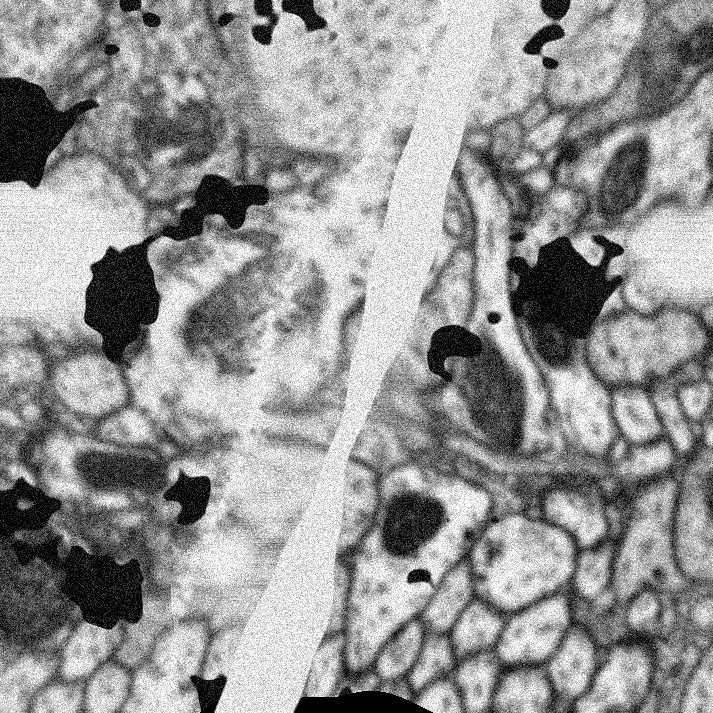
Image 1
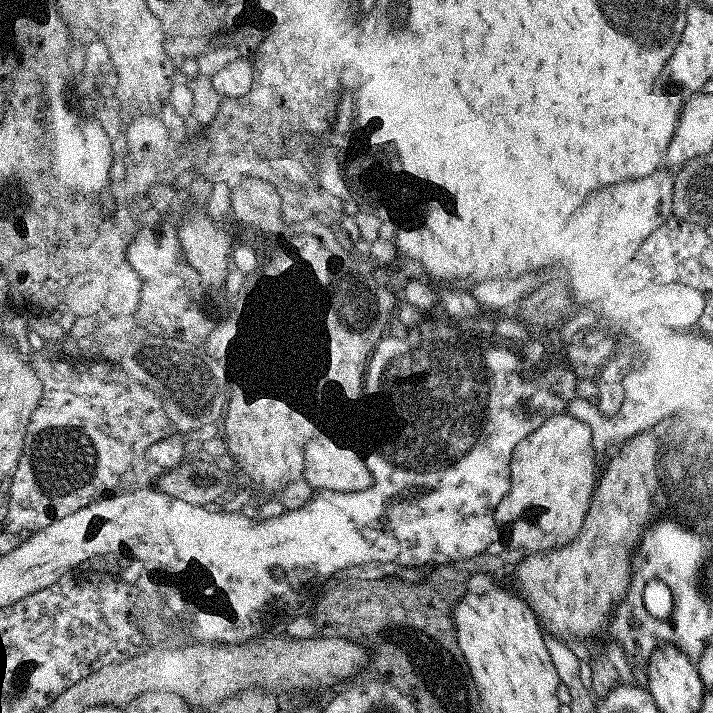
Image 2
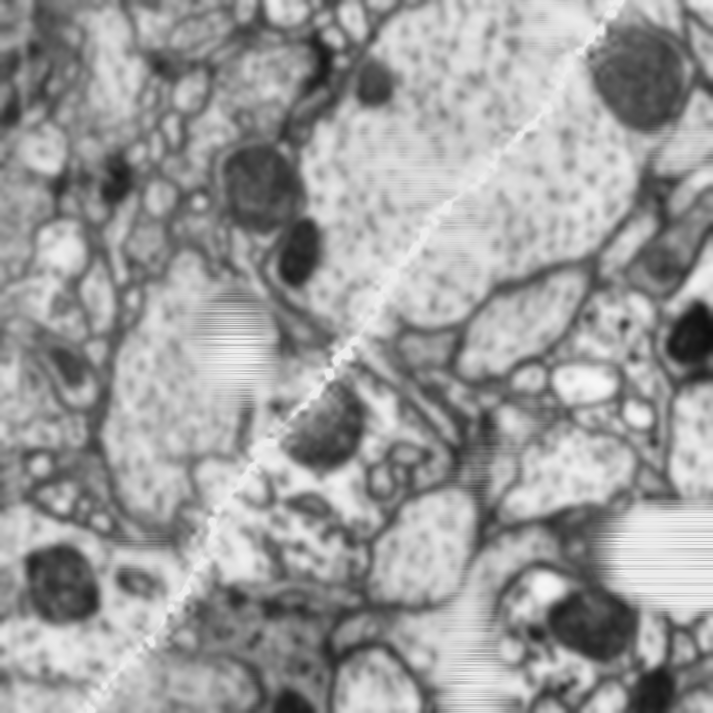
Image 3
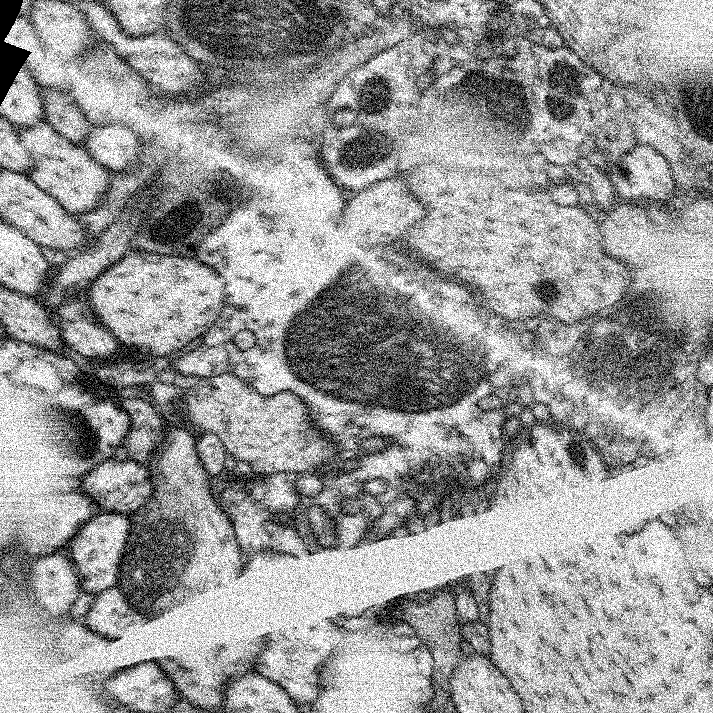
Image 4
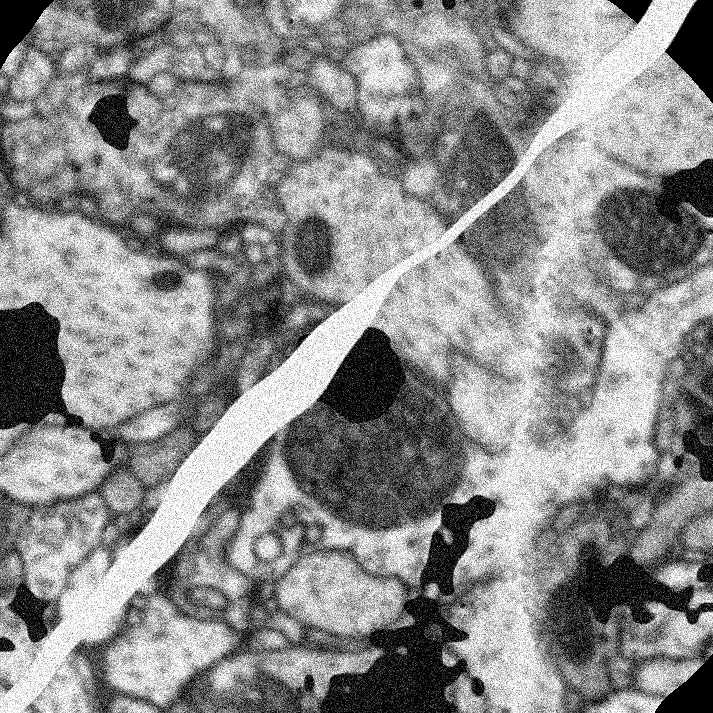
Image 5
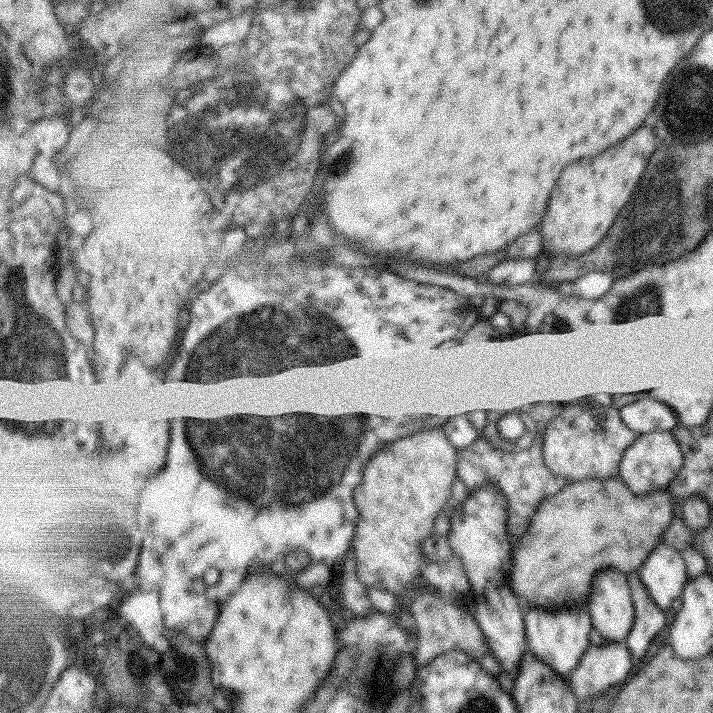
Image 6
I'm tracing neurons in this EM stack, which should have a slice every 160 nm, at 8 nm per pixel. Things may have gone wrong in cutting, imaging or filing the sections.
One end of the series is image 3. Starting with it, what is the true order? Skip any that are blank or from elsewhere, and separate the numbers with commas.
3, 2, 5, 4, 6, 1

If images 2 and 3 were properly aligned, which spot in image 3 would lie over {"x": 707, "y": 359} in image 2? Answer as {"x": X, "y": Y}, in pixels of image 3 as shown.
{"x": 630, "y": 451}

